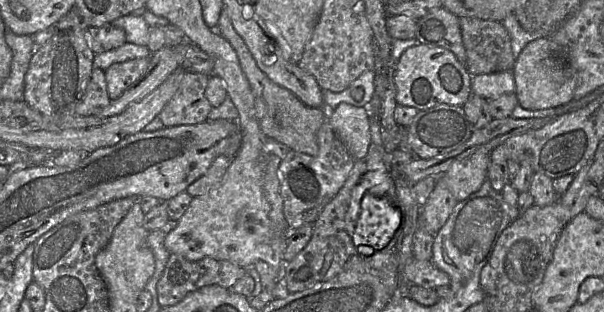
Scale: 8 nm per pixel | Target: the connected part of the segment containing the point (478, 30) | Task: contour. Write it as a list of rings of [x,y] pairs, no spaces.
[[[459,17],[466,67],[472,76],[511,71],[516,58],[501,22]]]

